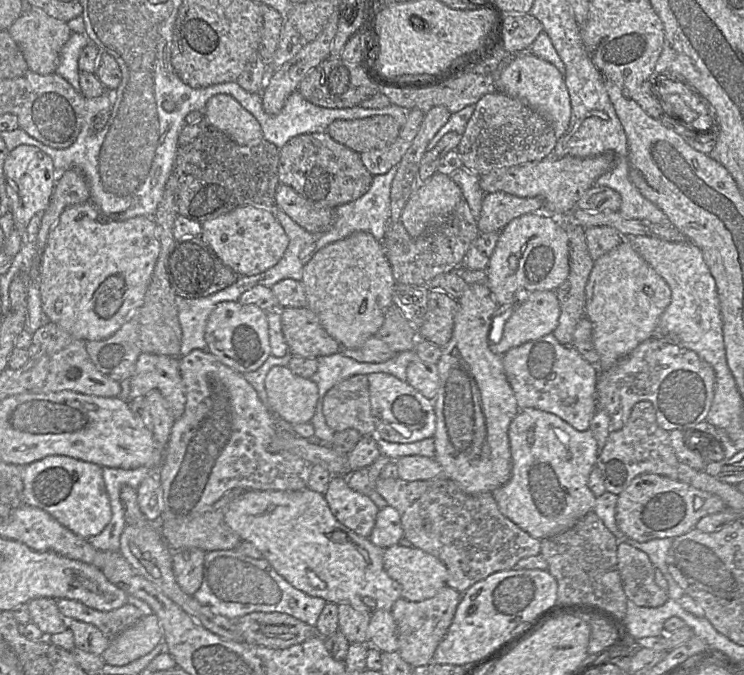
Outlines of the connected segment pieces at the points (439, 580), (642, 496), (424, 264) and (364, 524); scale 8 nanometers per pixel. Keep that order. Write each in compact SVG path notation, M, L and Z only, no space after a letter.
M395 544L386 548L383 567L400 584L401 598L408 601L420 602L432 598L447 584L448 572L445 564L415 547Z
M641 474L633 478L618 495L615 519L625 536L638 542L647 542L683 535L695 528L702 517L718 513L724 508L724 501L713 493L666 476Z
M465 199L448 214L433 222L420 236L408 234L401 221L390 223L381 242L397 284L426 286L437 275L457 270L479 235L475 217Z
M332 476L323 495L332 514L341 524L369 538L379 508L368 495L350 488L344 476Z

